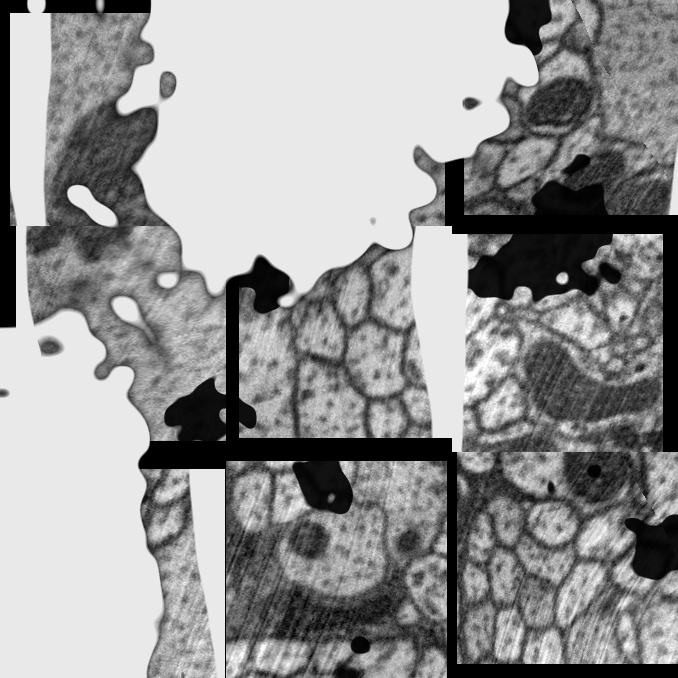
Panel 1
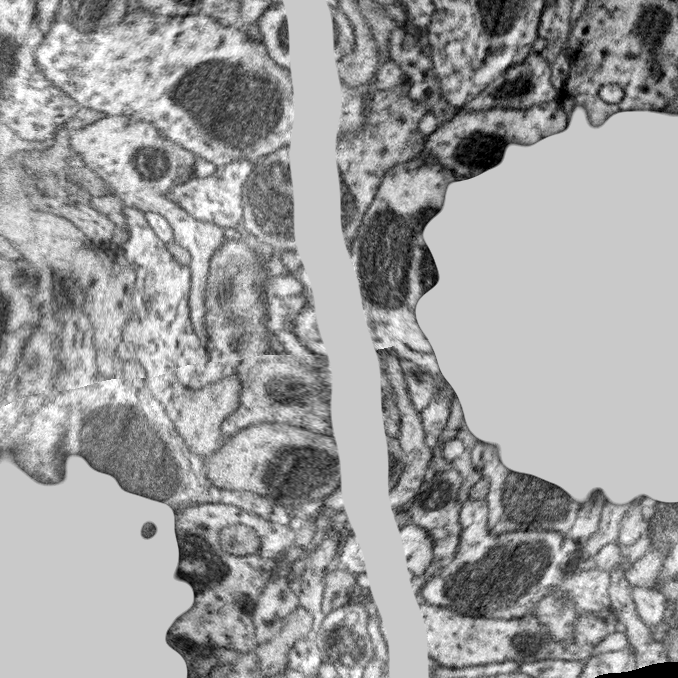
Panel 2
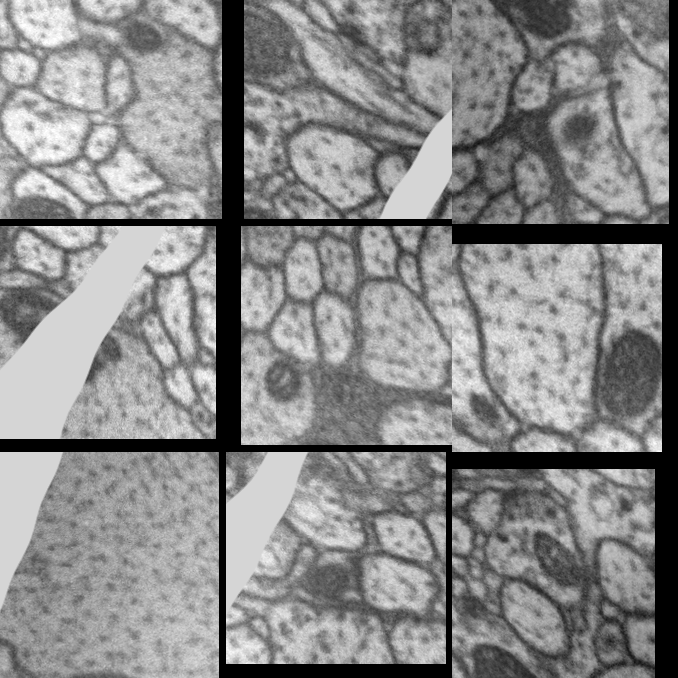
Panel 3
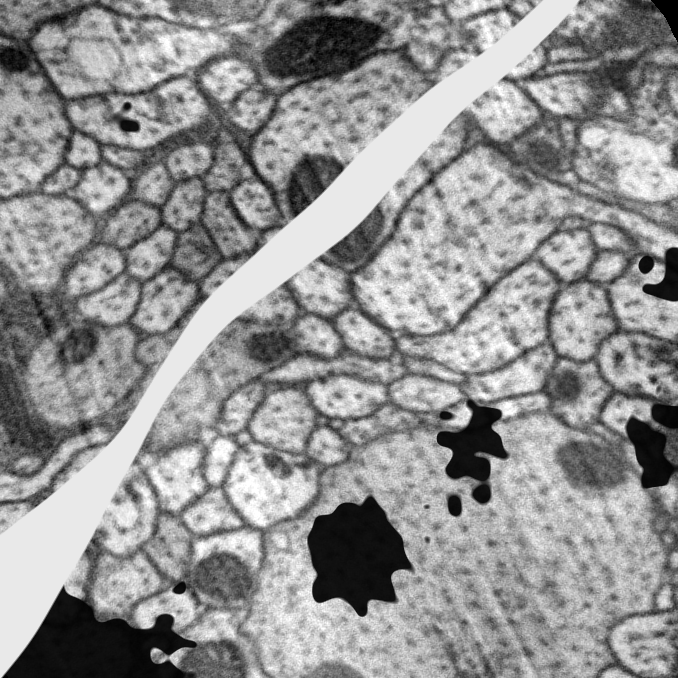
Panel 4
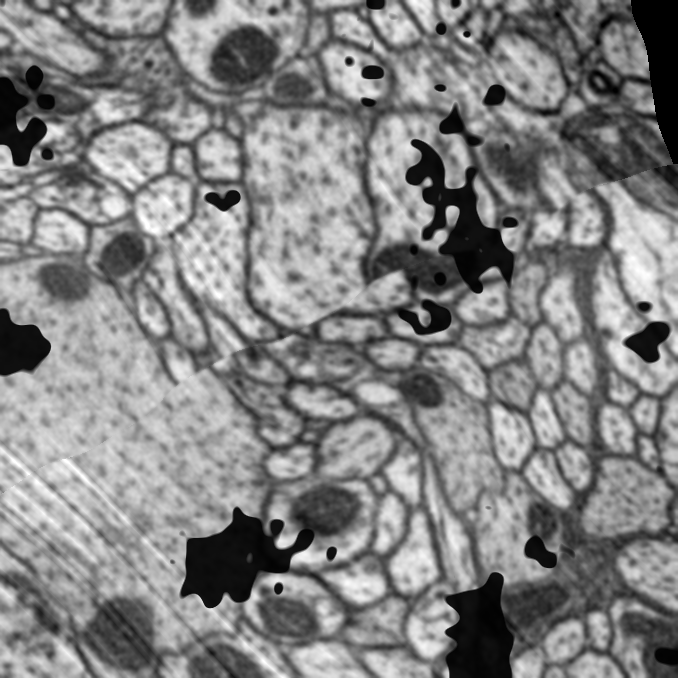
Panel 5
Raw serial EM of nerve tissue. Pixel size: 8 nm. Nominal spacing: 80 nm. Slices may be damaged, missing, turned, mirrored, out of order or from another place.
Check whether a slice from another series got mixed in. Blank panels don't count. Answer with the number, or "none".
2

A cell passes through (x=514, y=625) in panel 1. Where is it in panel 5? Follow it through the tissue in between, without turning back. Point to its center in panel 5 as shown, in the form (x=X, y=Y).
(x=546, y=426)

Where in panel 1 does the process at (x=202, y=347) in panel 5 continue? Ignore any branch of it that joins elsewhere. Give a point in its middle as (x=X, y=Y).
(x=385, y=420)

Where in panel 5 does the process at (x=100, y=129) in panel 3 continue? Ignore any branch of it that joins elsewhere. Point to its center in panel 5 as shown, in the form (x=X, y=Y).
(x=392, y=521)

